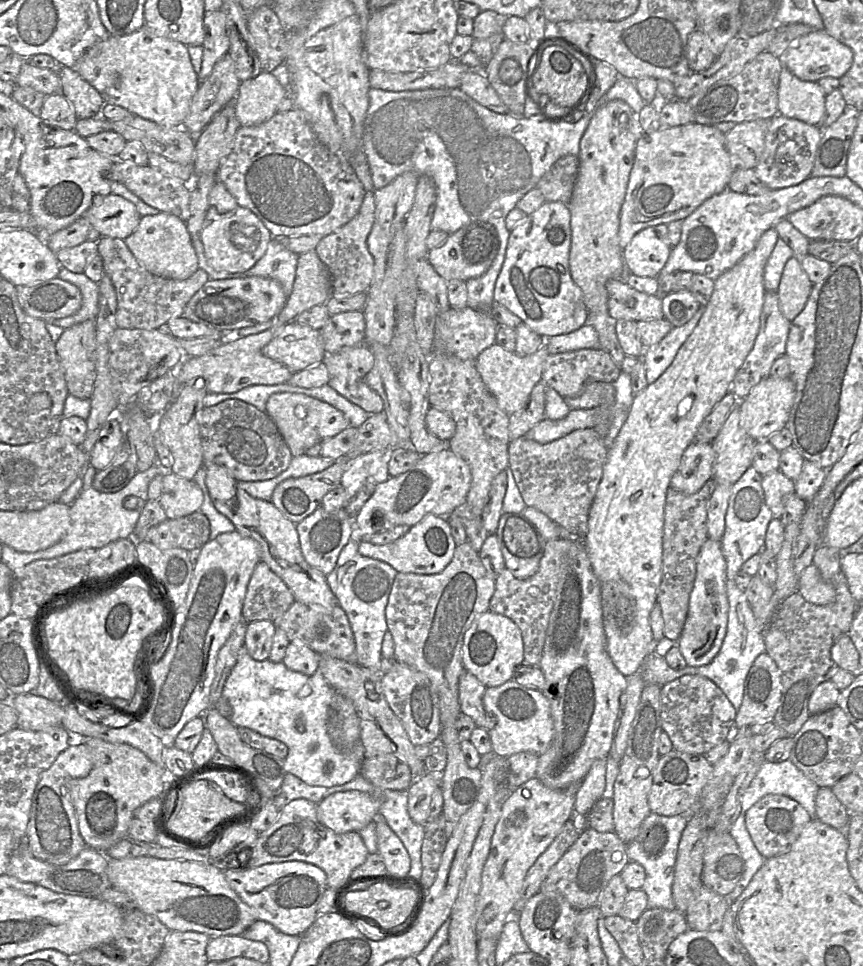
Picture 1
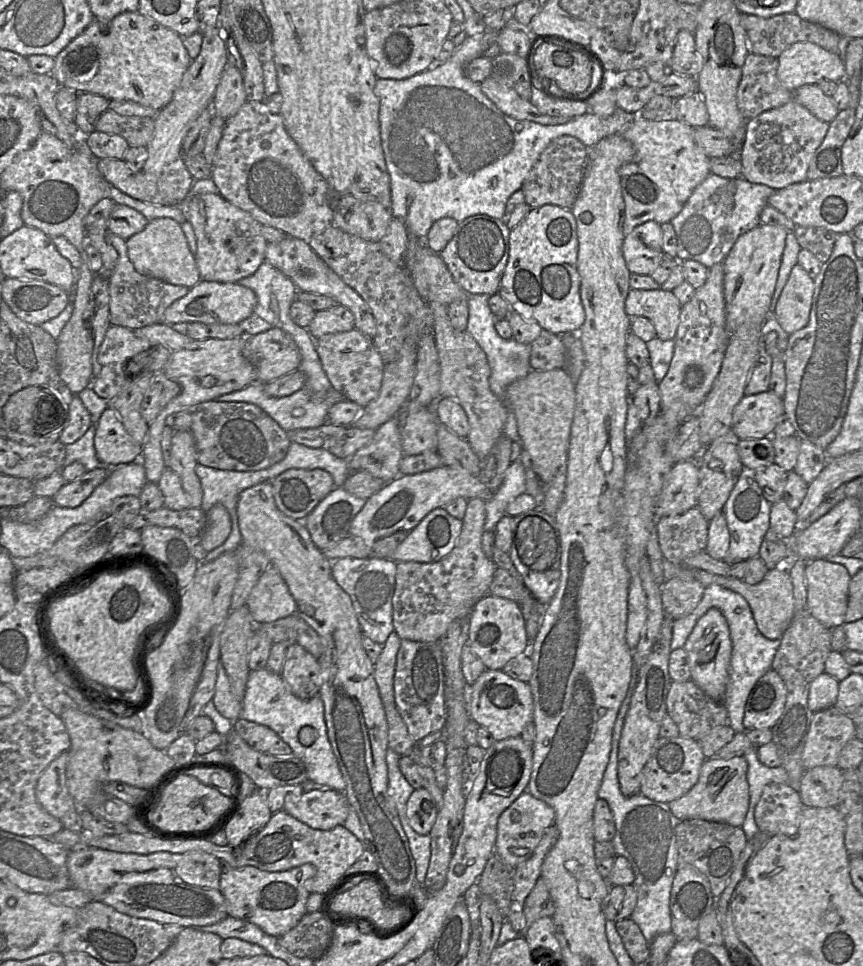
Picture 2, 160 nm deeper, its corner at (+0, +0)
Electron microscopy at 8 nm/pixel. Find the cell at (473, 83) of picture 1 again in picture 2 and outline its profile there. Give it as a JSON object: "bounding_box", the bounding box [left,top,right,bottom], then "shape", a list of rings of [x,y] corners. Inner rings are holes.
{"bounding_box":[480,77,571,125],"shape":[[[488,77],[480,83],[482,92],[506,115],[518,119],[529,120],[542,125],[564,124],[571,119],[555,117],[541,113],[530,100],[525,100],[518,93]]]}

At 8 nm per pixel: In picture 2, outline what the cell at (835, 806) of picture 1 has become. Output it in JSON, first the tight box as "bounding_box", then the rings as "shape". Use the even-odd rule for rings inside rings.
{"bounding_box":[799,766,843,807],"shape":[[[818,766],[805,770],[800,781],[799,795],[804,807],[836,807],[843,783],[843,770]]]}

